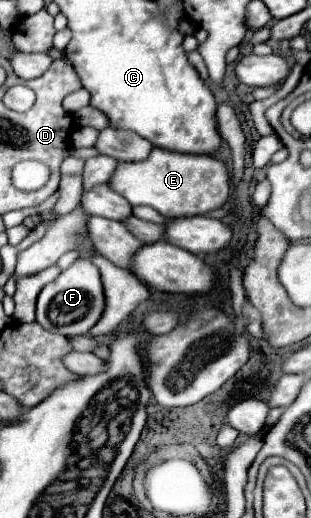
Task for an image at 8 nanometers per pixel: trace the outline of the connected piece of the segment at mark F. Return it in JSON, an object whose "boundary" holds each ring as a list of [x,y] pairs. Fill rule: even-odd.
{"boundary":[[[78,258],[70,268],[66,268],[54,282],[46,284],[38,294],[36,322],[44,330],[54,334],[82,336],[88,334],[90,328],[100,320],[102,312],[104,312],[104,290],[100,270],[92,262]]]}

